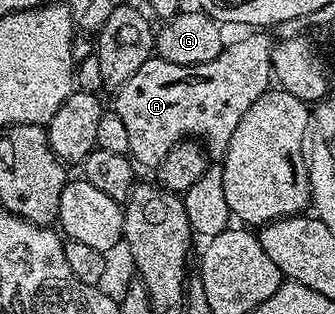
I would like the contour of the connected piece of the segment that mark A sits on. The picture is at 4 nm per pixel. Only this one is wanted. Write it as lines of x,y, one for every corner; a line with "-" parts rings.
248,32
245,38
237,42
229,41
224,51
214,60
206,60
206,64
170,64
170,60
162,60
155,56
148,58
144,64
114,94
114,108
118,116
122,116
122,124
126,127
126,137
130,140
128,154
133,163
141,167
155,168
166,159
167,153
184,139
199,140
207,157
212,160
223,159
226,148
230,144
230,136
234,136
234,128
238,128
238,120
246,116
246,111
258,96
262,96
273,81
271,64
273,39
268,39
264,32

